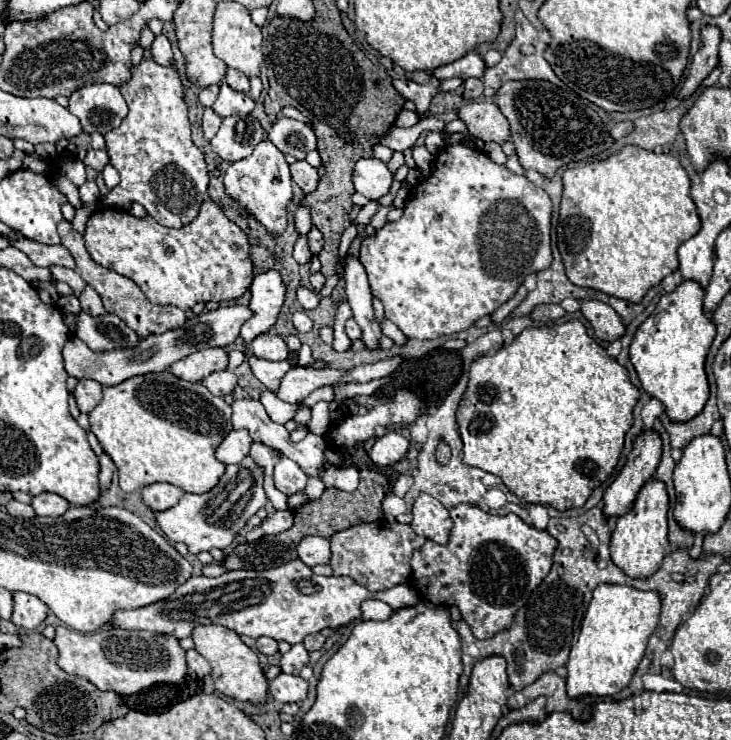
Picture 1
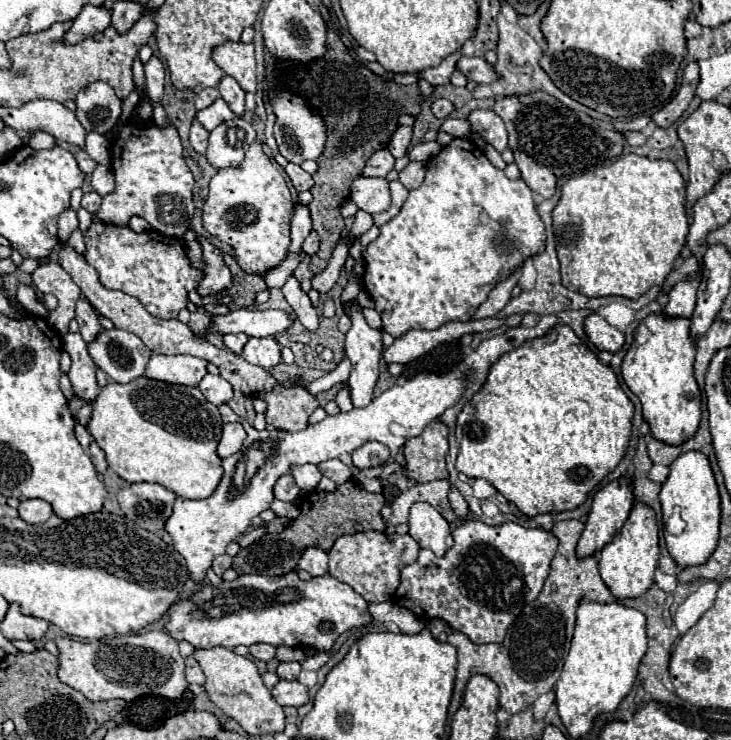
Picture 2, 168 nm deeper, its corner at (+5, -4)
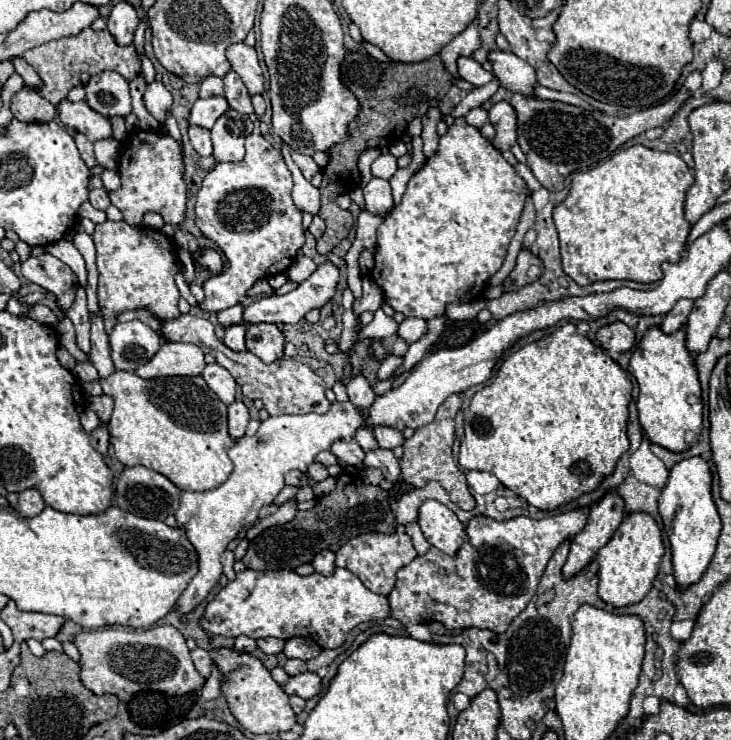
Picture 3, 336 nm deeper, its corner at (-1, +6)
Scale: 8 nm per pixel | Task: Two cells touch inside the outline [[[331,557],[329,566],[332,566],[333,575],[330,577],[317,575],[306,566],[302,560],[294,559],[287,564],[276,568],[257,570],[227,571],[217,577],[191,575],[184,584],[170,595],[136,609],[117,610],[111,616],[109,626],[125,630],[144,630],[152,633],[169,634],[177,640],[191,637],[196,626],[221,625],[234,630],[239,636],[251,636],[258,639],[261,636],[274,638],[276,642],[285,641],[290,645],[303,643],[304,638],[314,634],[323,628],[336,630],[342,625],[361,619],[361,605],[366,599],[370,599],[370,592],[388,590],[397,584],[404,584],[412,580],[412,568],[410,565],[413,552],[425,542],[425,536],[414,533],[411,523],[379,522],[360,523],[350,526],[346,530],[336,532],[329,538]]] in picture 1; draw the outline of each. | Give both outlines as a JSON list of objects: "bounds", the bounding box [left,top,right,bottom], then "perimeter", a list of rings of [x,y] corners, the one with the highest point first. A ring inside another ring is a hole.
[{"bounds":[329,522,425,592],"perimeter":[[[379,522],[360,523],[350,526],[346,530],[336,532],[329,538],[333,576],[348,577],[356,584],[366,587],[372,592],[388,590],[397,584],[404,584],[412,580],[410,565],[413,552],[425,542],[425,536],[414,533],[411,523]]]},{"bounds":[109,559,371,645],"perimeter":[[[294,559],[276,568],[227,571],[217,577],[191,575],[170,595],[136,609],[117,610],[109,626],[125,630],[144,630],[169,634],[177,640],[191,637],[196,626],[221,625],[239,636],[261,636],[285,641],[290,645],[303,643],[304,638],[323,628],[336,630],[361,619],[361,605],[370,599],[371,590],[348,577],[317,575],[302,560]]]}]

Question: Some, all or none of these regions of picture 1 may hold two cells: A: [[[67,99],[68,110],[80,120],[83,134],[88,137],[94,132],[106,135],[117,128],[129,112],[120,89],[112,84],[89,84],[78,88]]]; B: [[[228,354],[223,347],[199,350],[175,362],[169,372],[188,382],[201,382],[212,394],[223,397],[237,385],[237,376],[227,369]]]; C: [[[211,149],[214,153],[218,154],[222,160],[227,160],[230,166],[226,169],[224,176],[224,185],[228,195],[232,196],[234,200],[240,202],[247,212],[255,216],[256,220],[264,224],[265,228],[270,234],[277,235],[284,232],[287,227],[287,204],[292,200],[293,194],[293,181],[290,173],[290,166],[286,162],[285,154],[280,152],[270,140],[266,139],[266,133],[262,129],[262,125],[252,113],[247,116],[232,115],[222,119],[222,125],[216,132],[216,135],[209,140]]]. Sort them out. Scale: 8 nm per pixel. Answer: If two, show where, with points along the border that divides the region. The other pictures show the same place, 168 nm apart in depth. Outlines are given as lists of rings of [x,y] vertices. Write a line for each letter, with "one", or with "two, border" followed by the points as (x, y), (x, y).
A: one
B: two, border (227, 369), (212, 371), (200, 381)
C: two, border (265, 138), (253, 148), (250, 155), (230, 163)

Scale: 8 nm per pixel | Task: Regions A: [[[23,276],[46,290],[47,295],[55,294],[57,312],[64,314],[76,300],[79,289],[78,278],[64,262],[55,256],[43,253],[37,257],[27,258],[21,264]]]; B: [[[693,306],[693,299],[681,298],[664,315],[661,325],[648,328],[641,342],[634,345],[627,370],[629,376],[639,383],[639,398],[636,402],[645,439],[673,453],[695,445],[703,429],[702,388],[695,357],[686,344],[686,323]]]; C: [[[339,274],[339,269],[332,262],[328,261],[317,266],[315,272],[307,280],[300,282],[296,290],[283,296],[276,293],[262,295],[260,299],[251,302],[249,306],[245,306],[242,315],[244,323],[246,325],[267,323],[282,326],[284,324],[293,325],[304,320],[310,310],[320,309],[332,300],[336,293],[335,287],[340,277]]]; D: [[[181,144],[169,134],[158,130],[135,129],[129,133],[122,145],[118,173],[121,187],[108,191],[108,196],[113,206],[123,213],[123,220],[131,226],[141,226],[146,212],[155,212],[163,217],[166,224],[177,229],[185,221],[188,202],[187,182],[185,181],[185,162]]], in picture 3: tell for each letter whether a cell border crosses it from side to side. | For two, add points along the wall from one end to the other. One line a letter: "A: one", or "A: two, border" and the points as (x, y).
A: one
B: two, border (660, 325), (659, 327), (664, 333), (670, 333), (681, 325), (685, 325)
C: one
D: one

